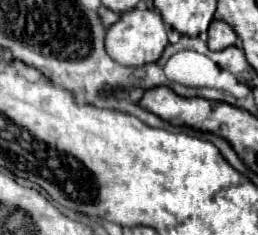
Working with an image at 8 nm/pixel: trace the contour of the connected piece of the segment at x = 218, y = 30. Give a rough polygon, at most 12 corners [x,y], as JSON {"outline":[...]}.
{"outline":[[212,20],[208,48],[224,50],[236,44],[236,32],[224,20]]}

